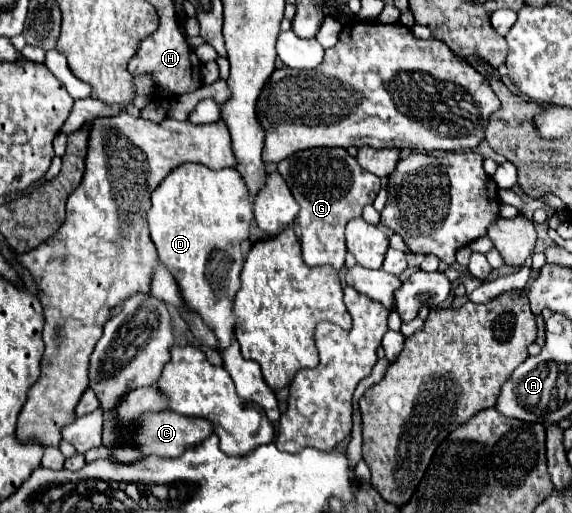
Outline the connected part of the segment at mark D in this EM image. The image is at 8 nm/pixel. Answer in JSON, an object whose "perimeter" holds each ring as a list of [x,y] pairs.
{"perimeter":[[[185,163],[179,165],[175,171],[163,179],[163,183],[151,195],[153,207],[147,215],[149,235],[159,251],[159,261],[171,271],[173,279],[179,283],[179,291],[183,291],[183,301],[195,311],[203,315],[207,327],[213,327],[215,337],[219,337],[219,347],[227,347],[231,343],[233,329],[235,329],[235,311],[233,301],[235,293],[241,287],[241,267],[243,267],[243,251],[241,243],[249,237],[249,225],[253,219],[253,203],[251,195],[247,195],[247,185],[243,177],[231,169],[209,169],[199,163]]]}

